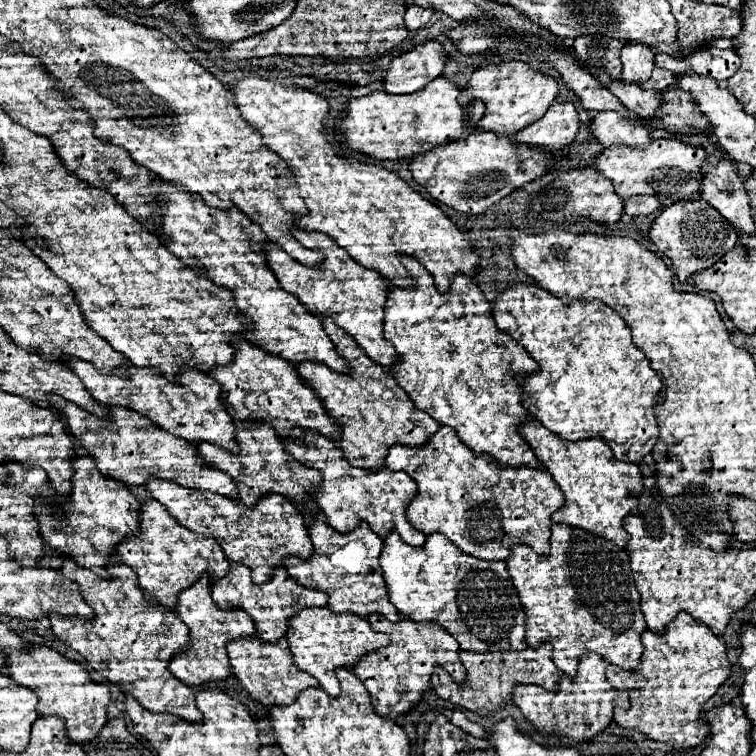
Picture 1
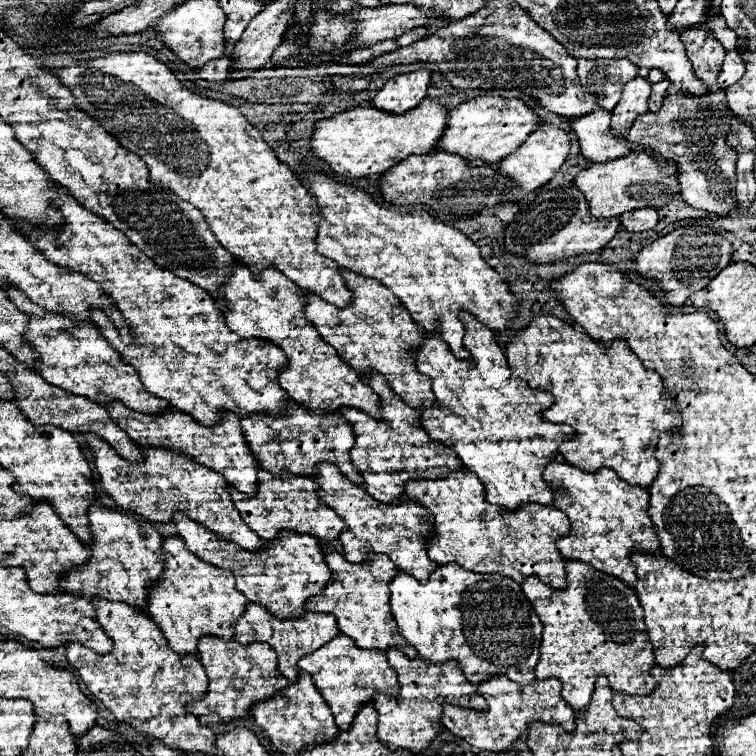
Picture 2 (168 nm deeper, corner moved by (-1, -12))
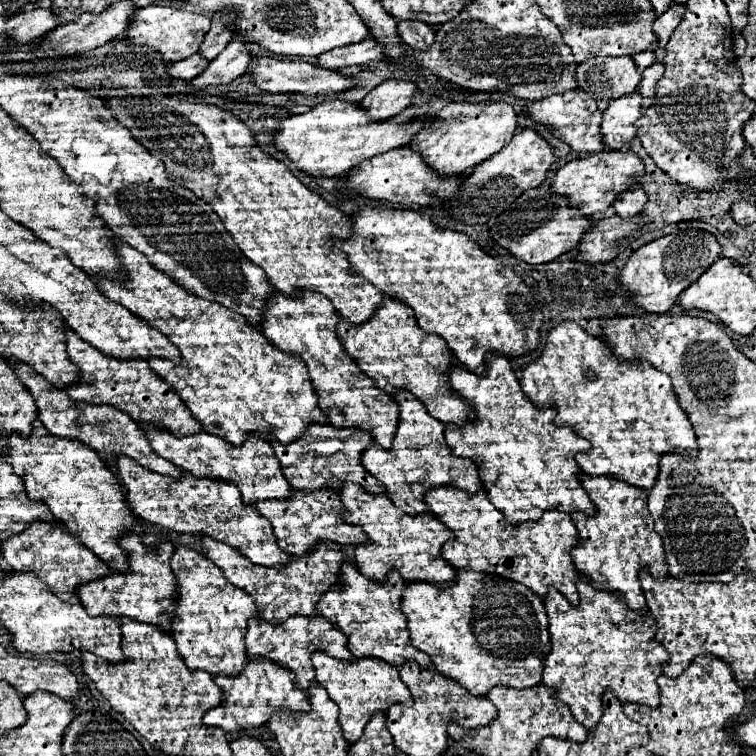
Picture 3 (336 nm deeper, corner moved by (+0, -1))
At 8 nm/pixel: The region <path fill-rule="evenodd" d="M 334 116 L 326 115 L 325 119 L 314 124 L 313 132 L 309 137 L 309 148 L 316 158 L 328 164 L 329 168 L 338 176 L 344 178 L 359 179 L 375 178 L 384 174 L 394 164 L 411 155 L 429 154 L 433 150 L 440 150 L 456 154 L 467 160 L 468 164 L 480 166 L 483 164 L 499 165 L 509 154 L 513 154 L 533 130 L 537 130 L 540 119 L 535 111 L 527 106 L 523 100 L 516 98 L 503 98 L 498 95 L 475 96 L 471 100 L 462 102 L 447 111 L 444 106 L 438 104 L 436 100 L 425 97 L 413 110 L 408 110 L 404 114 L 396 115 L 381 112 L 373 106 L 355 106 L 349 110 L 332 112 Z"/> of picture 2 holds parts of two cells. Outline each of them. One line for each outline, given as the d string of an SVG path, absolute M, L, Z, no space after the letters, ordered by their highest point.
M498 95L475 96L449 110L448 122L441 134L437 149L456 154L468 164L499 165L509 154L513 154L540 123L535 111L523 100L503 98Z
M425 97L413 110L396 115L381 112L373 106L355 106L349 110L332 112L314 124L309 148L316 158L328 164L338 176L359 179L375 178L394 164L411 155L429 154L437 150L438 142L448 122L449 111L436 100Z

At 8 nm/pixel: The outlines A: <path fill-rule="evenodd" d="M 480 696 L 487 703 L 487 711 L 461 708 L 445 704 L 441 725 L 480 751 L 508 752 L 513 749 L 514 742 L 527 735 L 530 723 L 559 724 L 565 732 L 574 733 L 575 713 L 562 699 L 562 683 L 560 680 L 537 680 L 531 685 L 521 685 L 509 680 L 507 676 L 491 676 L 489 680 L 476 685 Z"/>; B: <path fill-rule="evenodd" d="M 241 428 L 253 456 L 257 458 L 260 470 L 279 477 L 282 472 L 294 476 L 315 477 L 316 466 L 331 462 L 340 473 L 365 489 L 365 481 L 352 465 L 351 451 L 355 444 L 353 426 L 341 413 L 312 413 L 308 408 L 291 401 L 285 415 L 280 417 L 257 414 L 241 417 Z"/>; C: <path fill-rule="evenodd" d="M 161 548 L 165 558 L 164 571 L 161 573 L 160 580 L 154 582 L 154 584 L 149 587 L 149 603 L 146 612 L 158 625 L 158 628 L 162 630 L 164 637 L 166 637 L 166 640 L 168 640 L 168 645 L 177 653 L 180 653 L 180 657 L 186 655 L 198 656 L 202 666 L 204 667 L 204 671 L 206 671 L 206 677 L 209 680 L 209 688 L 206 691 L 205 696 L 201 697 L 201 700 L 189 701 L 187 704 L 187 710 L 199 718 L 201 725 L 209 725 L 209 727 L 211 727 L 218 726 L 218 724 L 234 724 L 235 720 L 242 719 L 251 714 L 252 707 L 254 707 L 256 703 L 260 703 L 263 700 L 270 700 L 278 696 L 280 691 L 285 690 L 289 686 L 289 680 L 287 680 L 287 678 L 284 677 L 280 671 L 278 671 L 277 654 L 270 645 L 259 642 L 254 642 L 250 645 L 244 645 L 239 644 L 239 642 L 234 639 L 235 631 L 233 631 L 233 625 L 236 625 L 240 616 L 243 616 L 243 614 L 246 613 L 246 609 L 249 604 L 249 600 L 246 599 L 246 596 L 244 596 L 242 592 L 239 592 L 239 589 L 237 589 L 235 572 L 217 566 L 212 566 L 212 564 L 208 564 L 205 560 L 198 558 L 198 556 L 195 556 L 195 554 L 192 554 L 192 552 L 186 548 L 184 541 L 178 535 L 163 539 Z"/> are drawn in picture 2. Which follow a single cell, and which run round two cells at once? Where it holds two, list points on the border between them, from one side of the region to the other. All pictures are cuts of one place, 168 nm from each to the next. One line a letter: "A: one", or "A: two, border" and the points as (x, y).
A: one
B: one
C: two, border (233, 639), (204, 635), (197, 644), (198, 655)

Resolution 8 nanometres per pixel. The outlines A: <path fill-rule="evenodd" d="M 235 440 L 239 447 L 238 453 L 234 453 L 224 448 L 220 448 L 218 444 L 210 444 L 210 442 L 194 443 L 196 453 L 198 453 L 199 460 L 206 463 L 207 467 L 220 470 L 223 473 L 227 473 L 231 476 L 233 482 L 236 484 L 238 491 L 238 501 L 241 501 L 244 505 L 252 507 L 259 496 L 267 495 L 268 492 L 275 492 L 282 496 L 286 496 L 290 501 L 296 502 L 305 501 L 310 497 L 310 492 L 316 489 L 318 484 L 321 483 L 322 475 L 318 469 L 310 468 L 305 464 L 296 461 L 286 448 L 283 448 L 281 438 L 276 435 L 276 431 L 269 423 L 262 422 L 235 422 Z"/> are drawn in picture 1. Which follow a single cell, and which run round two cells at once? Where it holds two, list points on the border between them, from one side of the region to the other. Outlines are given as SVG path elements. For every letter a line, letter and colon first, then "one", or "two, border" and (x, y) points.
A: one

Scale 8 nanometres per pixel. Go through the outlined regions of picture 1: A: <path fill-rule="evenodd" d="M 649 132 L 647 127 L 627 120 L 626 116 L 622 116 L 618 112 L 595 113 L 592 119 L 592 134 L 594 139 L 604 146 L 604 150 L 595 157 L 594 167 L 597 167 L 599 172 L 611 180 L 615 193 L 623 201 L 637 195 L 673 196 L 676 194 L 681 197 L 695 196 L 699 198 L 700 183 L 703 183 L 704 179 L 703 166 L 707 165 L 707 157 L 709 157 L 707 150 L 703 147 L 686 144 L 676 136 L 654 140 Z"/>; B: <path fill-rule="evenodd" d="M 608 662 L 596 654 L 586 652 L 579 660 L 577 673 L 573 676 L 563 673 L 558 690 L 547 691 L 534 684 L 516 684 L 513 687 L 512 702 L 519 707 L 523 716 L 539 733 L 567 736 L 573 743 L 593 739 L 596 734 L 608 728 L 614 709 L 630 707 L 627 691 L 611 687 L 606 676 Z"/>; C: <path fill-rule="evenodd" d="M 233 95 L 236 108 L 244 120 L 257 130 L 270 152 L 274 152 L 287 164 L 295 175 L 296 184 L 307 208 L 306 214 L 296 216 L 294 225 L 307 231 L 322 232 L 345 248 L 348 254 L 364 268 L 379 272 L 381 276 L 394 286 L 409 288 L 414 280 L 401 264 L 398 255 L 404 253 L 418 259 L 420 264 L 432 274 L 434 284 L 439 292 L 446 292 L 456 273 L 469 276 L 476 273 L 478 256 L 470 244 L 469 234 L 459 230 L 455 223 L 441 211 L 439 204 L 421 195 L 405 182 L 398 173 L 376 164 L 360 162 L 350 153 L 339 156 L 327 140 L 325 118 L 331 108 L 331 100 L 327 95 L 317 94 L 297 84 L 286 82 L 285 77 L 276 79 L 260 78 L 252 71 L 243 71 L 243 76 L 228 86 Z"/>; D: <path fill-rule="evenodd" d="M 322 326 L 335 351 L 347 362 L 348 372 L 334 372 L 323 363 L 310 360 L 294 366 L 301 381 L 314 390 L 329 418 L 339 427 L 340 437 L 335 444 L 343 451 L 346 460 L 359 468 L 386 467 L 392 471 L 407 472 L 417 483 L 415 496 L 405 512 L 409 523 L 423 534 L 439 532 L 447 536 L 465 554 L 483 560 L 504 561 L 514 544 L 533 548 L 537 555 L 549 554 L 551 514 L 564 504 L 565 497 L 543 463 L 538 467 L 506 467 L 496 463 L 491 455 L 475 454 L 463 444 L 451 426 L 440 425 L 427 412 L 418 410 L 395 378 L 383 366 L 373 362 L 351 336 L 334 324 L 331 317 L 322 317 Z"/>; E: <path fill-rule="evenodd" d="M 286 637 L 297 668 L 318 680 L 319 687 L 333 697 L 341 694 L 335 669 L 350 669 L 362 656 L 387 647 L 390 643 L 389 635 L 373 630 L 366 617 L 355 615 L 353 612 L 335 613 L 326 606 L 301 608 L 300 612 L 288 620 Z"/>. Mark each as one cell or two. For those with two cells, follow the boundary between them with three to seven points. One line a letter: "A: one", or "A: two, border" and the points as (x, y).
A: two, border (653, 140), (645, 145), (635, 147), (631, 145), (610, 145), (604, 148)
B: one
C: one
D: two, border (440, 425), (424, 443), (417, 446), (391, 445), (384, 456), (384, 466)
E: one

